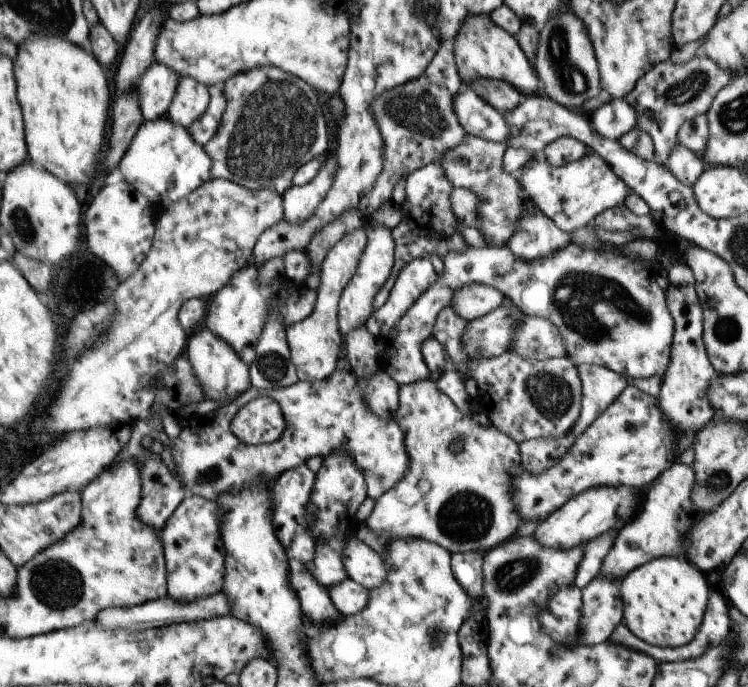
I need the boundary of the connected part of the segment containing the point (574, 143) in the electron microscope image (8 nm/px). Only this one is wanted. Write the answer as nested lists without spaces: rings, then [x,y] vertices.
[[[559,137],[546,144],[539,156],[547,164],[560,167],[583,158],[588,151],[588,148],[576,138]]]

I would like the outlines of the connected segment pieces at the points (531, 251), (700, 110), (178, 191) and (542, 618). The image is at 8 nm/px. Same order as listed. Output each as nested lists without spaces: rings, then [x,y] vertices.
[[[526,197],[523,214],[515,224],[513,234],[507,240],[507,248],[515,258],[533,260],[553,254],[571,242],[570,233],[563,232],[548,216],[545,216]]]
[[[693,56],[685,64],[671,64],[669,60],[651,66],[637,78],[633,90],[624,96],[635,112],[635,127],[646,132],[653,143],[653,162],[665,167],[669,152],[676,145],[676,134],[683,122],[705,114],[713,98],[732,78],[729,70],[721,70],[705,56]]]
[[[164,116],[141,122],[121,156],[117,170],[135,192],[144,196],[155,209],[162,211],[173,202],[185,198],[200,183],[211,179],[211,160],[182,126],[173,124]]]
[[[571,584],[561,587],[547,598],[547,608],[537,614],[545,636],[556,642],[573,642],[581,615],[581,590]]]

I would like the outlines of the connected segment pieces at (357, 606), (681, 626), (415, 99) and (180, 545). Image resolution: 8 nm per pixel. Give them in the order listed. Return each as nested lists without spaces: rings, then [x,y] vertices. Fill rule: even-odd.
[[[345,578],[339,584],[329,586],[326,591],[329,594],[331,604],[342,616],[357,614],[359,610],[365,608],[367,598],[369,598],[368,589],[363,588],[363,586],[349,578]]]
[[[661,556],[651,559],[649,562],[628,572],[617,584],[622,604],[622,622],[631,634],[651,646],[675,648],[687,644],[697,632],[699,624],[701,624],[709,592],[714,587],[714,582],[711,582],[711,580],[713,578],[698,571],[681,556],[677,556],[677,558]]]
[[[443,40],[438,43],[437,52],[419,78],[373,98],[369,110],[383,140],[383,168],[373,188],[359,198],[357,209],[362,217],[368,216],[379,207],[385,207],[390,201],[391,190],[405,174],[411,174],[427,163],[438,162],[447,150],[455,148],[463,140],[466,132],[457,124],[451,106],[455,90],[461,83],[453,58],[453,41]]]
[[[187,494],[173,510],[159,535],[166,568],[166,596],[177,602],[193,602],[221,590],[225,552],[219,526],[221,510],[214,500]]]

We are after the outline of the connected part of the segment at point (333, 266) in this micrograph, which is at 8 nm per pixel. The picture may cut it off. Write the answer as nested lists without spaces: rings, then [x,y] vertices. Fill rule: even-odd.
[[[359,228],[339,238],[339,242],[335,242],[333,248],[327,250],[319,268],[319,286],[317,286],[316,300],[311,314],[285,329],[290,361],[293,363],[298,380],[303,382],[323,380],[336,370],[335,364],[344,346],[343,337],[338,331],[336,315],[339,295],[357,268],[357,260],[365,248],[365,242],[367,238],[364,230]]]

